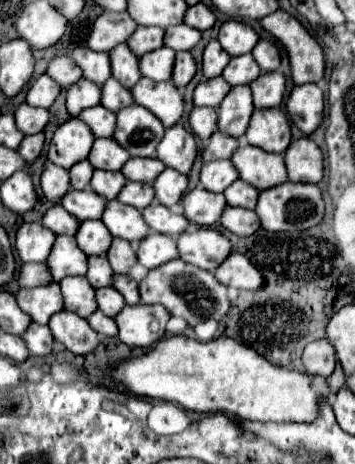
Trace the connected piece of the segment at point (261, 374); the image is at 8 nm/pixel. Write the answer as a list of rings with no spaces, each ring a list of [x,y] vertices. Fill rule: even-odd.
[[[171,336],[151,352],[121,362],[111,376],[133,394],[181,404],[193,412],[223,412],[261,422],[311,422],[315,418],[317,394],[309,386],[309,374],[273,366],[253,348],[225,336],[211,342]]]

